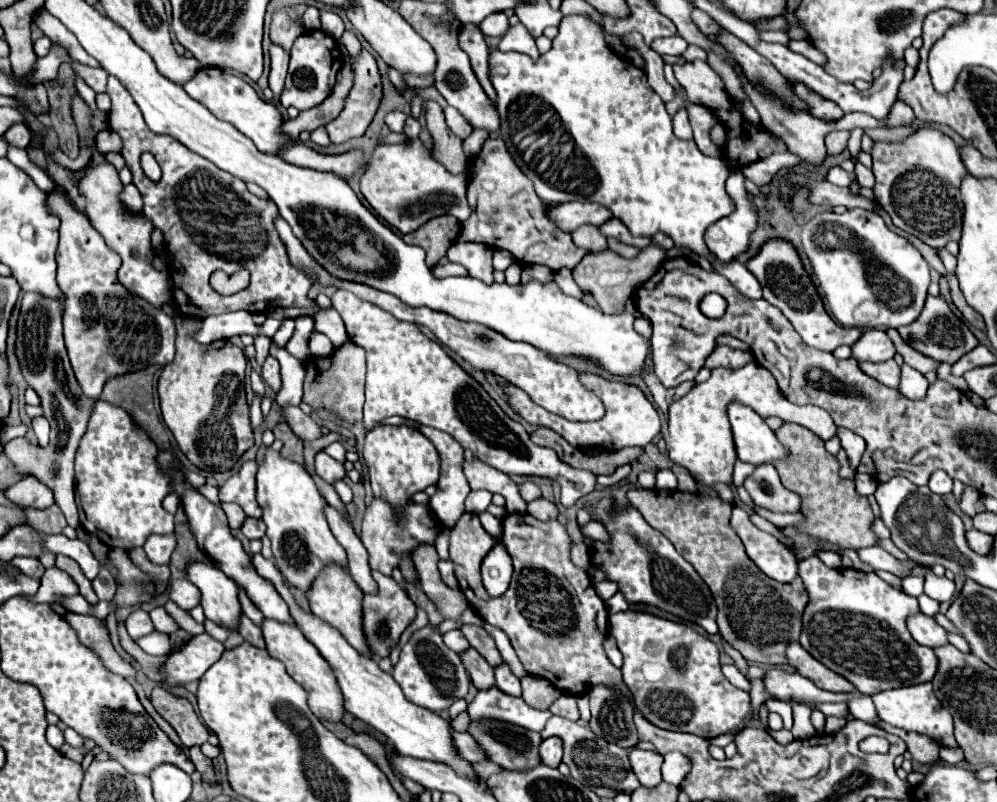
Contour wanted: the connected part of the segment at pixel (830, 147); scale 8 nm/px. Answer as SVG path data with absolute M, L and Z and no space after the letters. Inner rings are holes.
M829 132L825 138L827 154L841 154L847 148L849 132Z

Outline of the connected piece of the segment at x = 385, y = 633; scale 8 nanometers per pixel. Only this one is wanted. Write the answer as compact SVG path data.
M373 572L373 578L379 586L379 594L365 596L365 600L363 600L363 628L365 628L365 636L367 636L367 642L373 650L373 654L383 658L383 656L389 656L391 648L399 642L399 636L403 634L403 630L415 620L417 606L391 576L383 576L381 572Z

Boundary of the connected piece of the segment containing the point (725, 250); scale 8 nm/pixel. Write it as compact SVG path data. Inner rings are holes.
M735 172L727 178L727 192L735 202L735 212L717 220L705 232L709 250L721 260L733 260L749 246L749 234L757 226L757 210L747 202L743 174Z

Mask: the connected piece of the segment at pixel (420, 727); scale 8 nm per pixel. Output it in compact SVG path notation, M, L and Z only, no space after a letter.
M255 554L253 556L253 566L259 572L259 576L269 578L273 582L277 592L289 604L291 616L297 622L297 626L301 628L301 632L307 636L307 640L311 640L317 646L321 656L331 664L337 680L339 680L339 688L341 688L341 692L345 696L347 712L351 712L355 718L369 724L373 730L381 732L397 748L399 754L413 756L413 758L419 758L419 760L443 762L449 768L453 768L455 772L459 772L459 776L469 778L469 780L477 780L477 782L487 786L487 782L475 772L473 764L469 760L461 758L461 754L459 754L459 750L457 750L457 746L453 742L453 736L451 736L451 722L449 720L441 718L439 714L435 714L435 712L431 712L427 708L411 704L403 696L403 690L399 688L395 678L389 672L383 672L373 658L361 656L351 644L347 644L347 640L343 640L343 636L339 632L335 632L335 628L331 628L323 620L315 618L313 614L305 614L297 606L297 602L295 602L293 594L289 592L289 588L285 586L283 576L277 570L277 566L273 564L273 560L267 560L261 554Z

